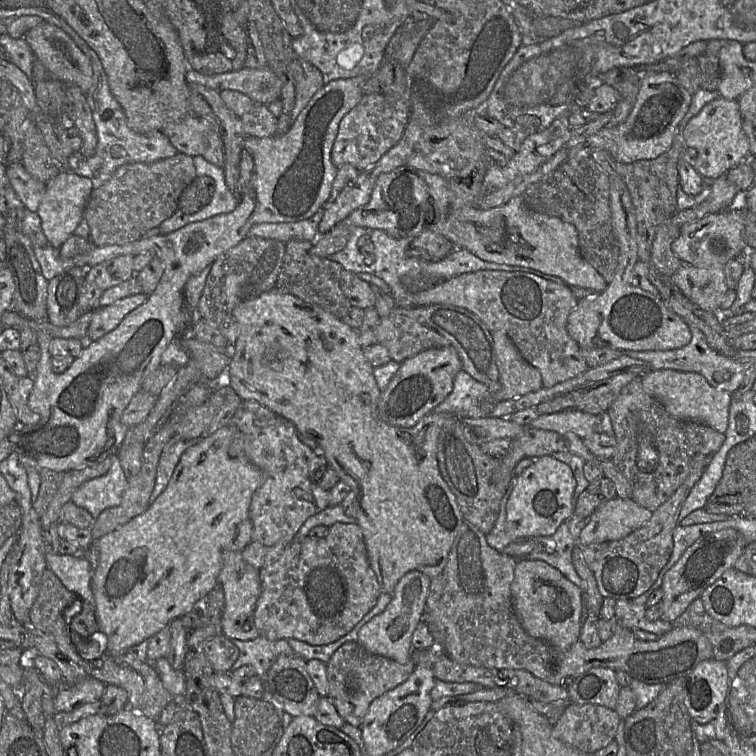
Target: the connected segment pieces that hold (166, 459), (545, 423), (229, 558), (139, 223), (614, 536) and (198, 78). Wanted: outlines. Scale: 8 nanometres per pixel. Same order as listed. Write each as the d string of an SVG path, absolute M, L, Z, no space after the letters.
M174 436L168 441L168 443L166 443L159 459L156 474L156 484L149 498L149 505L154 503L159 495L161 495L161 493L168 486L168 483L180 461L182 454L188 448L200 442L203 437L204 436L192 440L185 440L179 436Z
M566 409L559 413L540 415L532 422L531 426L560 434L574 434L584 439L595 432L598 421L599 415L577 409Z
M225 551L222 554L222 569L219 585L224 592L224 609L221 615L222 634L229 639L248 641L260 636L254 623L254 611L261 593L259 569L247 564L241 551Z
M183 153L154 163L131 163L120 166L99 188L93 188L84 209L84 219L90 228L93 246L124 245L142 239L152 228L169 219L178 208L184 189L197 177L193 158Z
M617 496L599 506L589 517L589 522L580 532L578 545L586 547L621 540L643 526L652 515L652 511L640 506L632 498Z
M268 66L259 69L243 67L221 74L206 74L190 69L185 78L188 86L199 84L219 93L224 90L238 91L258 105L268 105L280 99L281 94L281 82Z

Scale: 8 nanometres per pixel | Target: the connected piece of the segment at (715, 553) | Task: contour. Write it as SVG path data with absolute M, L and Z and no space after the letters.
M728 528L703 535L689 546L664 577L661 586L663 611L660 619L673 623L694 600L701 597L706 588L718 580L726 570L734 567L746 545L740 532Z

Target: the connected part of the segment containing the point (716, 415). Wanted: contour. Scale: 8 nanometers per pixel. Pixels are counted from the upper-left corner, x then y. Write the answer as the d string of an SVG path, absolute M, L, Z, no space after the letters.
M670 369L652 370L642 376L642 388L648 395L661 402L671 416L680 420L699 422L725 434L732 395L712 387L701 374Z

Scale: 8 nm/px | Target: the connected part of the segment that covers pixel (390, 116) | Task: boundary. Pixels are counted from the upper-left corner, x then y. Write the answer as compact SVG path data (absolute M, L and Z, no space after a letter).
M383 94L363 95L358 104L340 122L331 156L336 167L350 164L359 171L374 165L403 137L409 122L409 105L405 101L389 101Z

